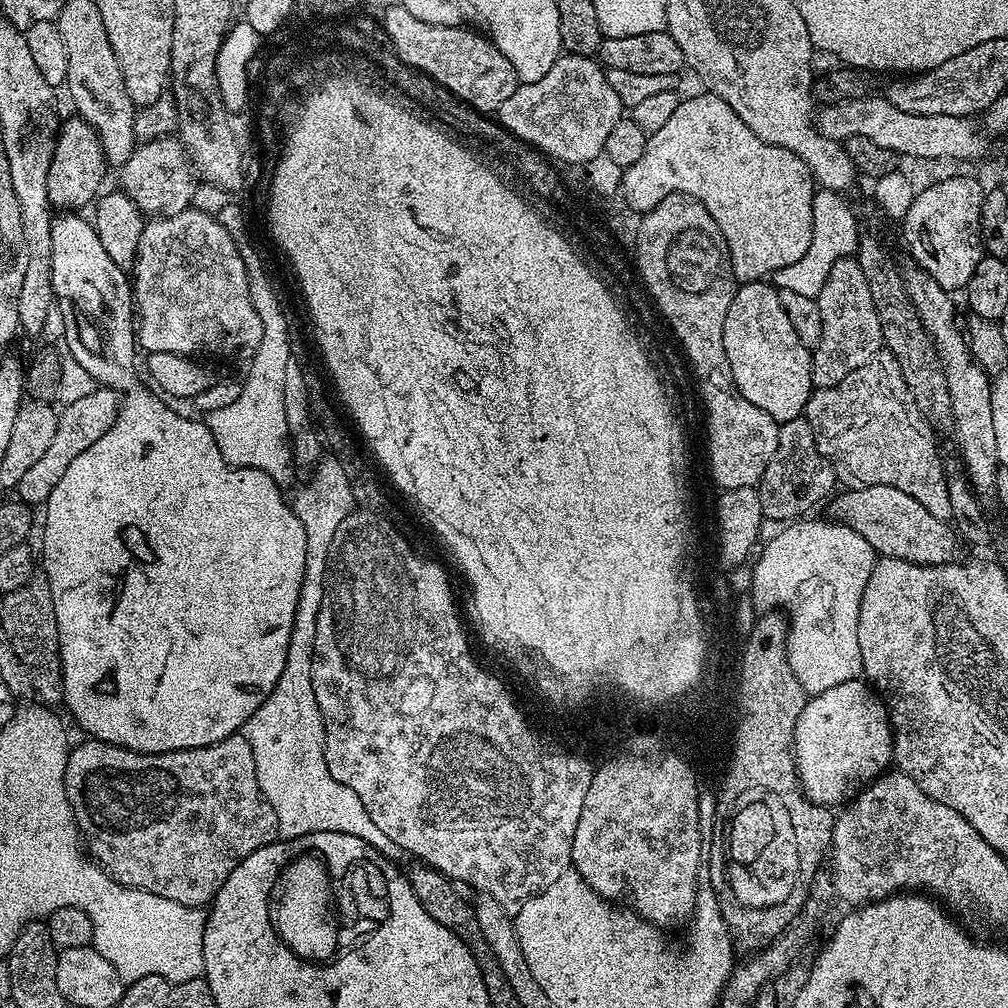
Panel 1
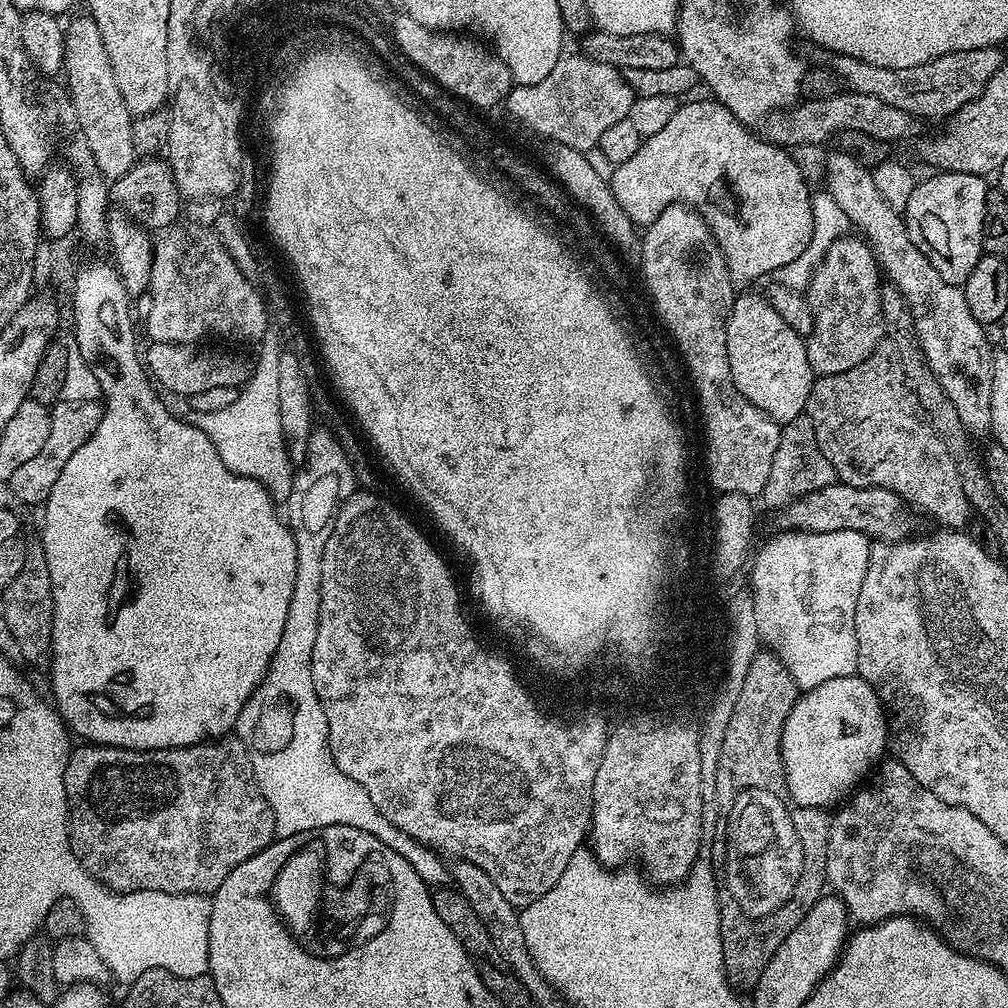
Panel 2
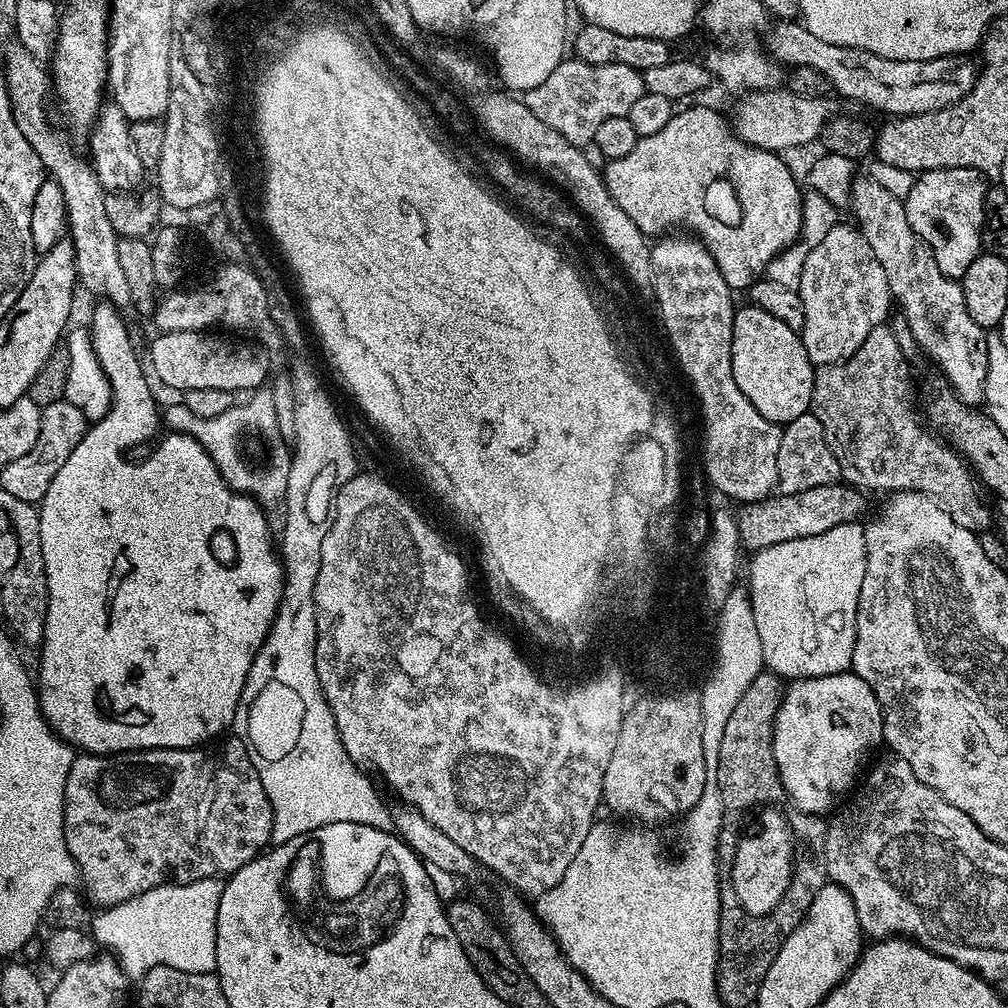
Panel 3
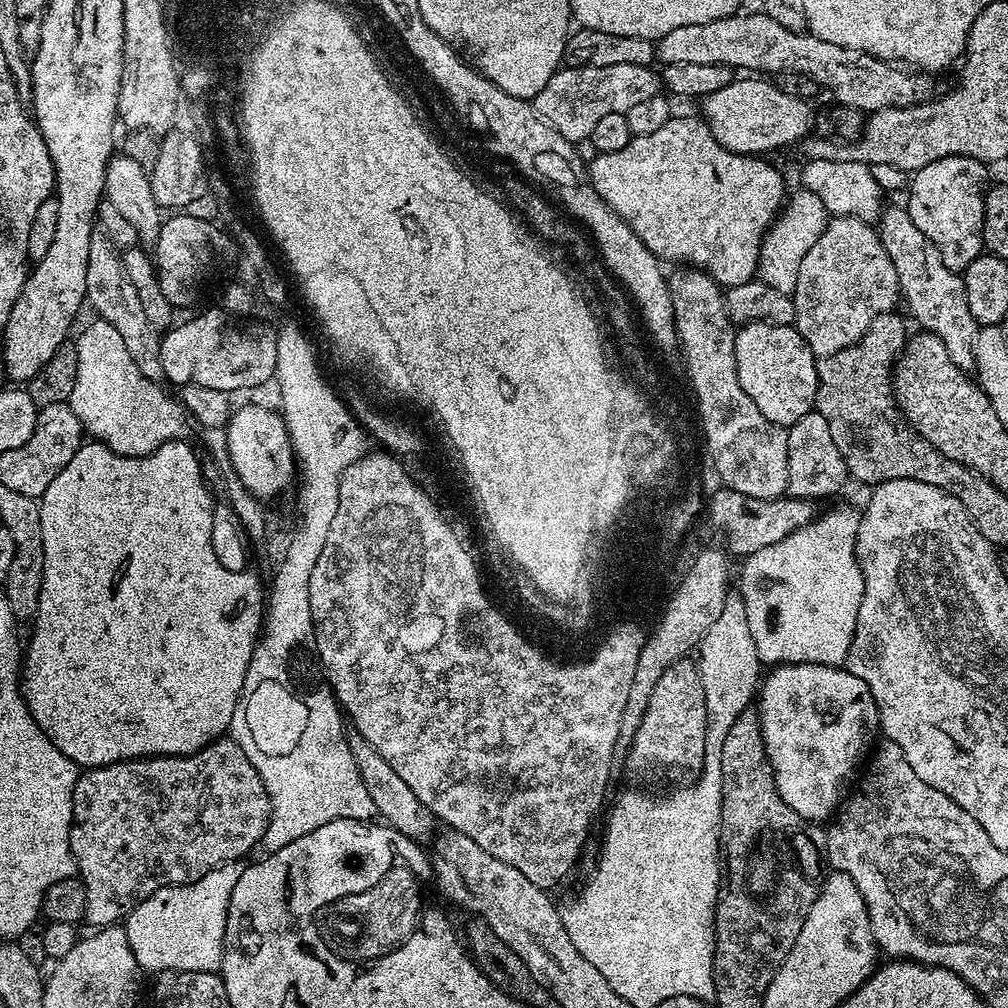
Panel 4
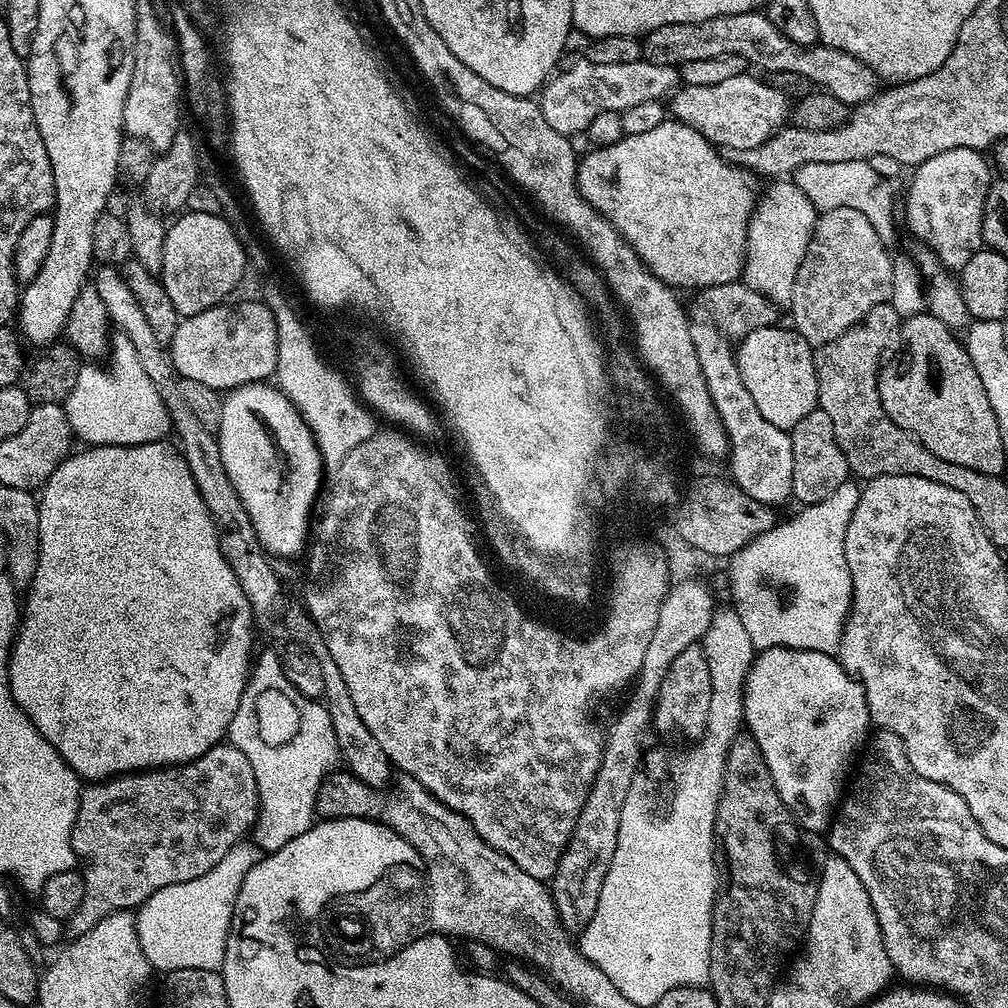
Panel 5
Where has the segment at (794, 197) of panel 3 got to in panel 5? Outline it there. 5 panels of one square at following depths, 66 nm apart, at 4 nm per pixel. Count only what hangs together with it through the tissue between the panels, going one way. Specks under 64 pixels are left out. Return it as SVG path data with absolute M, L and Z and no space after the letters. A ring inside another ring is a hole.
M665 118L662 126L649 130L647 134L624 135L618 142L614 142L614 146L593 148L592 152L579 157L576 166L576 185L582 194L582 198L586 198L586 202L590 202L590 206L594 206L594 210L598 210L598 214L602 214L612 223L614 230L618 230L618 234L622 234L625 242L635 250L638 258L642 258L642 262L661 282L670 285L673 290L681 290L680 288L707 290L714 286L722 286L726 282L740 280L743 277L744 263L748 253L748 223L752 217L752 212L756 209L758 199L758 188L756 192L758 177L756 173L741 168L739 164L733 164L731 159L724 157L723 160L720 156L723 156L721 149L710 143L702 134L698 134L698 130L686 126L682 121L675 118Z

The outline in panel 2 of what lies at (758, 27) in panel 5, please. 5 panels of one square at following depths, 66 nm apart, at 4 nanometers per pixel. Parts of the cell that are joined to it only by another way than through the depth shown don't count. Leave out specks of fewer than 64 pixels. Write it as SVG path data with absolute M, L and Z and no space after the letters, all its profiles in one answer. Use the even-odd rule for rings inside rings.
M999 47L978 50L958 50L945 56L934 58L922 66L910 66L906 70L890 70L886 66L874 66L858 58L833 55L830 67L839 74L845 89L858 94L870 94L898 106L898 110L908 112L913 118L920 116L952 116L971 100L977 100L986 90L990 78L1006 63L1006 56Z

